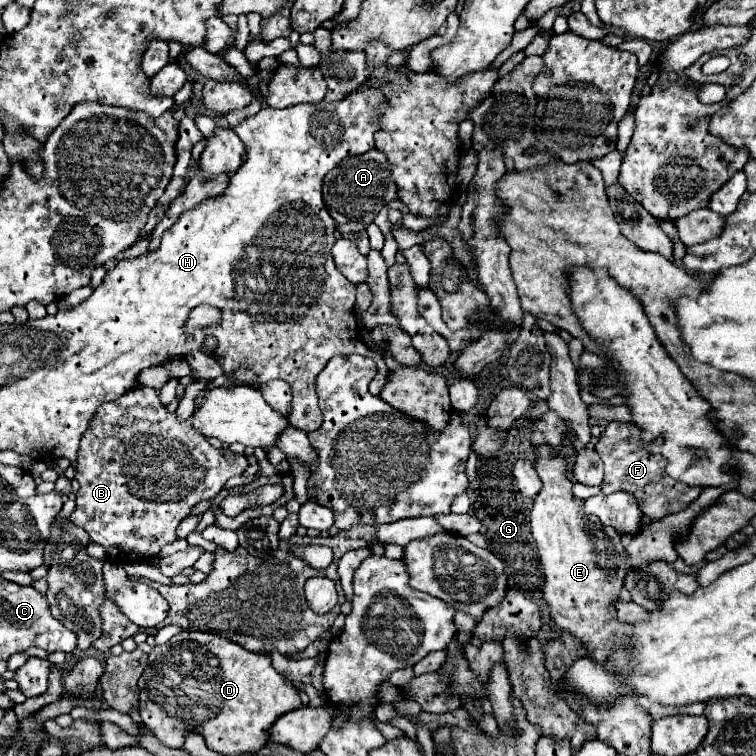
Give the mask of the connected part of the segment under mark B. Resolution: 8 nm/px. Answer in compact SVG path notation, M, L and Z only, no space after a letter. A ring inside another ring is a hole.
M139 386L119 400L103 404L83 434L75 468L75 478L79 482L75 494L77 508L69 520L83 526L91 540L105 548L107 560L113 564L147 562L157 556L165 544L177 540L175 530L195 504L217 496L225 482L231 476L239 476L247 466L245 456L227 452L225 448L213 448L207 436L199 434L193 426L193 418L181 422L177 414L161 406L157 396L151 396L151 388Z

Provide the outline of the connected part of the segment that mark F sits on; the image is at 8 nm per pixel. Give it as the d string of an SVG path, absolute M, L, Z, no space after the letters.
M609 422L605 434L595 444L597 454L605 464L605 480L601 488L603 494L611 494L615 490L627 490L635 494L641 504L641 512L651 520L661 520L667 514L685 510L687 504L701 494L701 488L687 488L687 484L669 478L665 474L667 460L663 456L653 456L647 448L649 444L643 444L641 440L641 428L629 422Z

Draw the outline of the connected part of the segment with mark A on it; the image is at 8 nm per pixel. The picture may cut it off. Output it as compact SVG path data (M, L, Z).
M375 148L361 156L345 158L323 182L323 202L337 224L347 224L351 220L371 224L377 212L393 200L397 200L397 188L395 180L391 180L391 164L387 164L387 156Z

